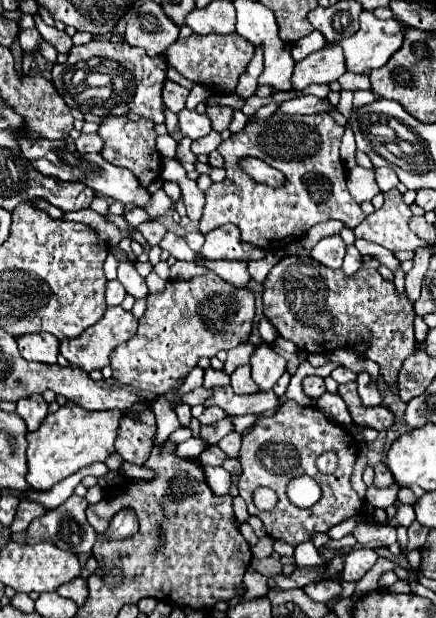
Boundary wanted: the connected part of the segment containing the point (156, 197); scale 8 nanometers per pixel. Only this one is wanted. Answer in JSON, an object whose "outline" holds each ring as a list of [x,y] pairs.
{"outline":[[[159,189],[157,193],[151,195],[151,201],[145,205],[145,211],[147,211],[149,219],[157,219],[159,215],[167,213],[171,207],[173,207],[173,201],[165,195],[163,189]]]}

